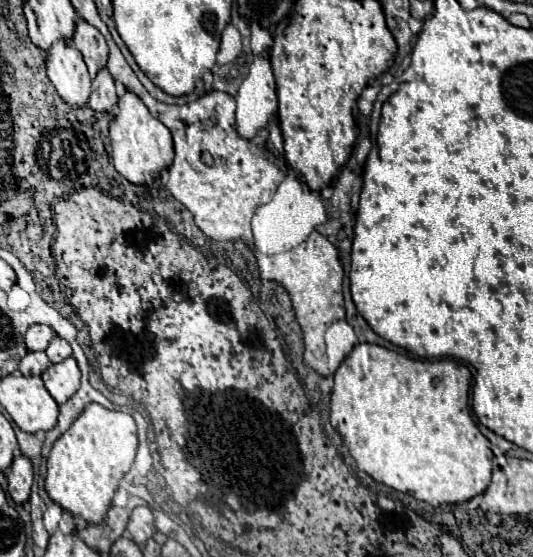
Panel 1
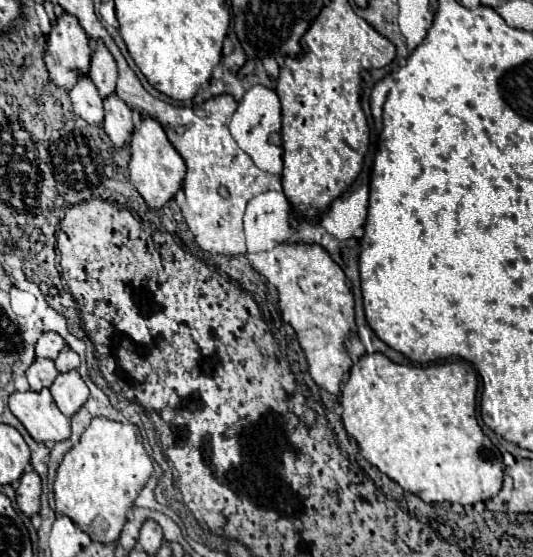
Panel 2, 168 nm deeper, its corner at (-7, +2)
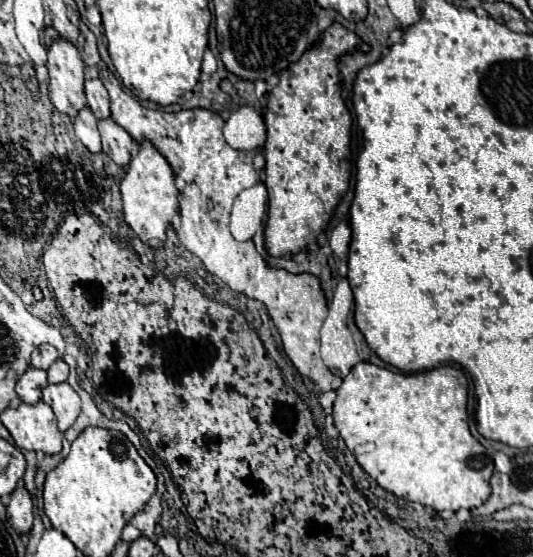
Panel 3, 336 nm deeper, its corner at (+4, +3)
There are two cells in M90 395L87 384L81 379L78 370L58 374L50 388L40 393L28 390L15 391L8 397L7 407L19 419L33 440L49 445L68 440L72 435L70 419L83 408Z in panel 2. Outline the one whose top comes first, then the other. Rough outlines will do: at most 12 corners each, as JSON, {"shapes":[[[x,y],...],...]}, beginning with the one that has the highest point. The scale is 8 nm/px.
{"shapes":[[[78,370],[58,374],[50,392],[69,419],[90,390]],[[15,391],[7,407],[33,440],[68,440],[70,419],[50,392]]]}

